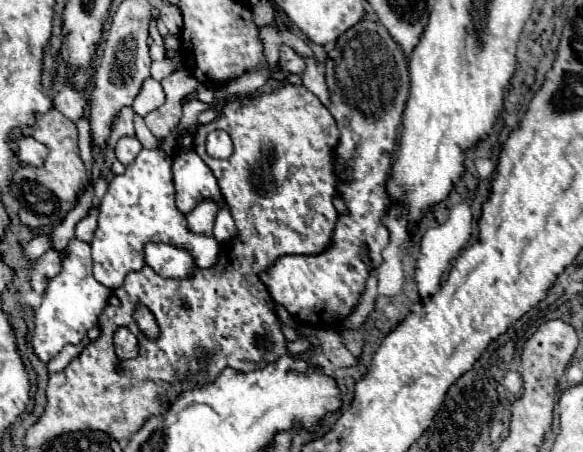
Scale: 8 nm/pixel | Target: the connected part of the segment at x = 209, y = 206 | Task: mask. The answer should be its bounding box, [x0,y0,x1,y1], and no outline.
[188,199,218,235]

